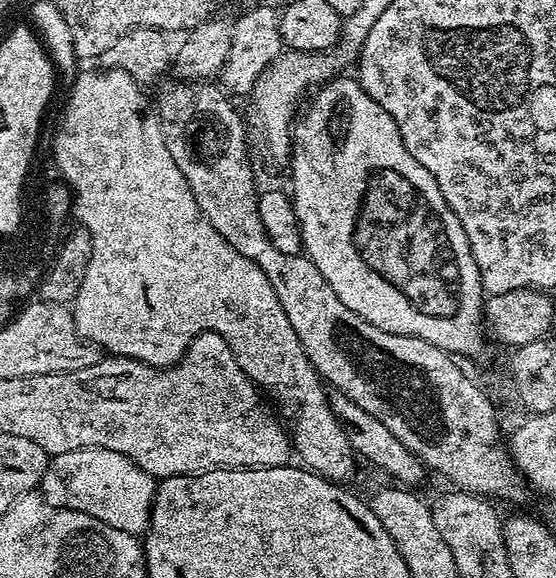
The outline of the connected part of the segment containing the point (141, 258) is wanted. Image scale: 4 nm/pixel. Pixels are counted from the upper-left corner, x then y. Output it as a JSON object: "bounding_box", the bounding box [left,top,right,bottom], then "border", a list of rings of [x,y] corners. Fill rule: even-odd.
{"bounding_box":[53,69,358,483],"border":[[[96,69],[85,70],[74,80],[73,87],[69,90],[69,99],[65,102],[65,115],[62,116],[61,123],[57,126],[57,135],[53,138],[53,158],[57,161],[58,168],[61,169],[60,177],[67,183],[72,193],[72,209],[75,211],[75,218],[77,214],[78,220],[81,221],[78,223],[91,236],[91,260],[87,264],[83,284],[79,284],[79,292],[71,303],[71,313],[77,335],[100,348],[106,355],[133,358],[136,362],[158,368],[174,366],[180,362],[181,357],[187,352],[189,345],[197,339],[198,334],[215,332],[219,336],[223,336],[223,340],[227,340],[239,368],[243,368],[243,372],[252,380],[253,385],[264,391],[275,403],[276,409],[287,427],[292,449],[295,451],[296,457],[297,454],[301,457],[300,465],[306,470],[313,471],[320,478],[329,479],[330,482],[348,483],[348,478],[357,470],[358,455],[353,449],[345,427],[331,412],[326,383],[311,364],[311,360],[307,360],[307,352],[303,352],[303,344],[299,344],[299,336],[295,336],[295,328],[291,328],[291,320],[287,320],[287,312],[283,312],[283,304],[279,304],[279,296],[275,296],[275,288],[271,288],[271,280],[267,280],[267,276],[263,276],[263,268],[259,268],[259,264],[247,260],[247,256],[243,256],[243,252],[235,252],[235,248],[231,248],[231,244],[227,244],[227,240],[223,240],[223,236],[219,236],[219,232],[215,232],[215,228],[211,228],[207,216],[203,216],[199,204],[195,204],[195,196],[187,184],[187,176],[183,176],[183,172],[179,172],[178,166],[175,165],[175,159],[167,148],[161,119],[151,105],[150,95],[148,98],[141,91],[144,90],[142,83],[137,82],[130,74],[122,70]]]}

